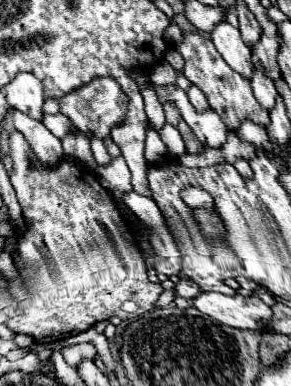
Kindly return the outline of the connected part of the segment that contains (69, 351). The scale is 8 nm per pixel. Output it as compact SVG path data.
M65 344L63 348L61 348L61 354L63 354L63 358L65 358L65 362L71 366L71 368L75 368L81 360L85 360L85 358L95 358L95 348L93 348L93 344Z

